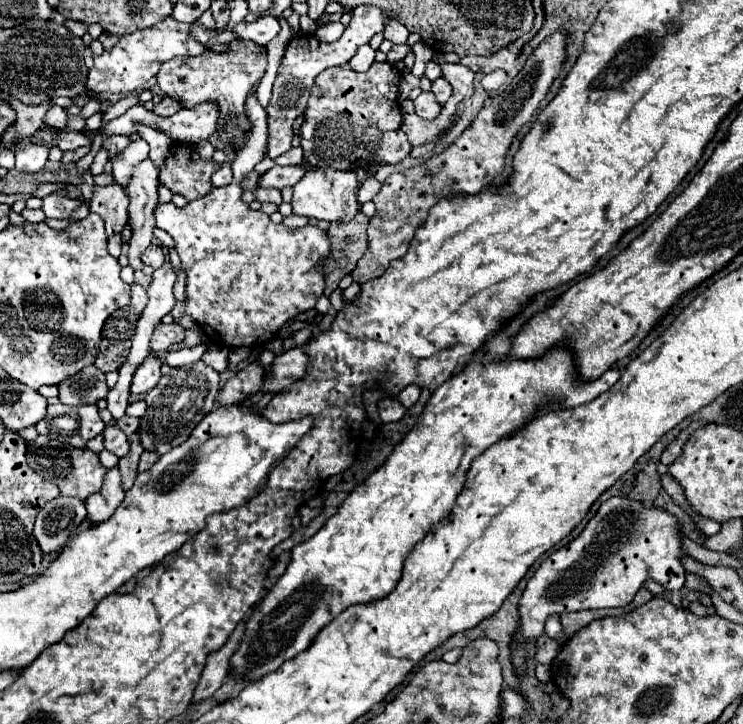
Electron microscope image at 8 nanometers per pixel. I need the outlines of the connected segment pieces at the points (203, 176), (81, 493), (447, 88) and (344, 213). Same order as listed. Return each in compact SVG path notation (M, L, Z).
M175 141L169 147L165 165L159 171L159 183L185 199L197 199L213 189L211 175L219 167L221 165L213 159L201 157L193 143Z
M39 435L37 439L27 443L27 463L33 471L37 471L43 479L55 483L61 495L71 495L85 501L89 495L97 493L103 485L107 469L101 465L99 457L89 449L75 449L69 443L51 439L47 435Z
M439 77L439 79L435 79L433 81L433 95L437 97L437 101L439 101L439 105L445 105L445 101L451 97L451 85L449 85L449 81L447 79L443 79L443 77Z
M331 167L307 171L305 177L297 185L293 185L291 207L293 207L295 215L307 217L307 219L313 217L313 219L347 223L361 209L361 205L357 201L357 189L359 189L359 181L357 181L355 171L337 171L337 169L331 169Z

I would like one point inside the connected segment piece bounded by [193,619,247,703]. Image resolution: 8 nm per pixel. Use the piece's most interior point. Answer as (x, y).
(217, 667)

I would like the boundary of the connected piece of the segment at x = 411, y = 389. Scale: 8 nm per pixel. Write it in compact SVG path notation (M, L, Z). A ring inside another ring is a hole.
M407 385L407 387L399 393L397 399L399 399L407 409L409 409L409 407L419 399L419 395L421 395L421 389L419 389L417 385Z

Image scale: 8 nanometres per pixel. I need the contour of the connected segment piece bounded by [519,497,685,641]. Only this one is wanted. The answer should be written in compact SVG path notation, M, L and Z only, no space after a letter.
M611 497L601 503L583 533L551 553L529 579L519 603L519 631L525 639L535 641L551 613L625 607L647 579L657 581L665 589L681 589L685 587L681 557L681 537L673 515L657 507L643 507L641 501Z

